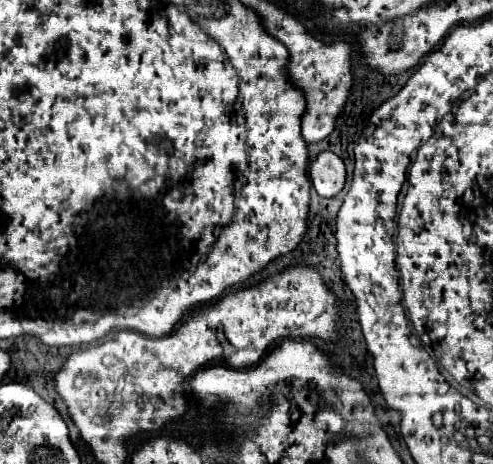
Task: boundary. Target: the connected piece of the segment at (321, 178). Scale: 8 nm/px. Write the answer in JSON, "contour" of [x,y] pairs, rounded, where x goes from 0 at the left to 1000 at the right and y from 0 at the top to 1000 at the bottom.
{"contour":[[[655,325],[631,351],[631,394],[651,425],[680,425],[700,403],[700,351],[671,325]]]}

